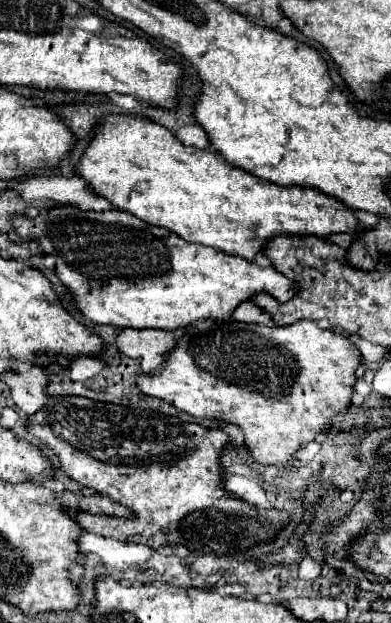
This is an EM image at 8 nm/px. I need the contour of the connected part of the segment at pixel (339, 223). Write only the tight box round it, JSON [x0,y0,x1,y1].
[78,115,362,261]

